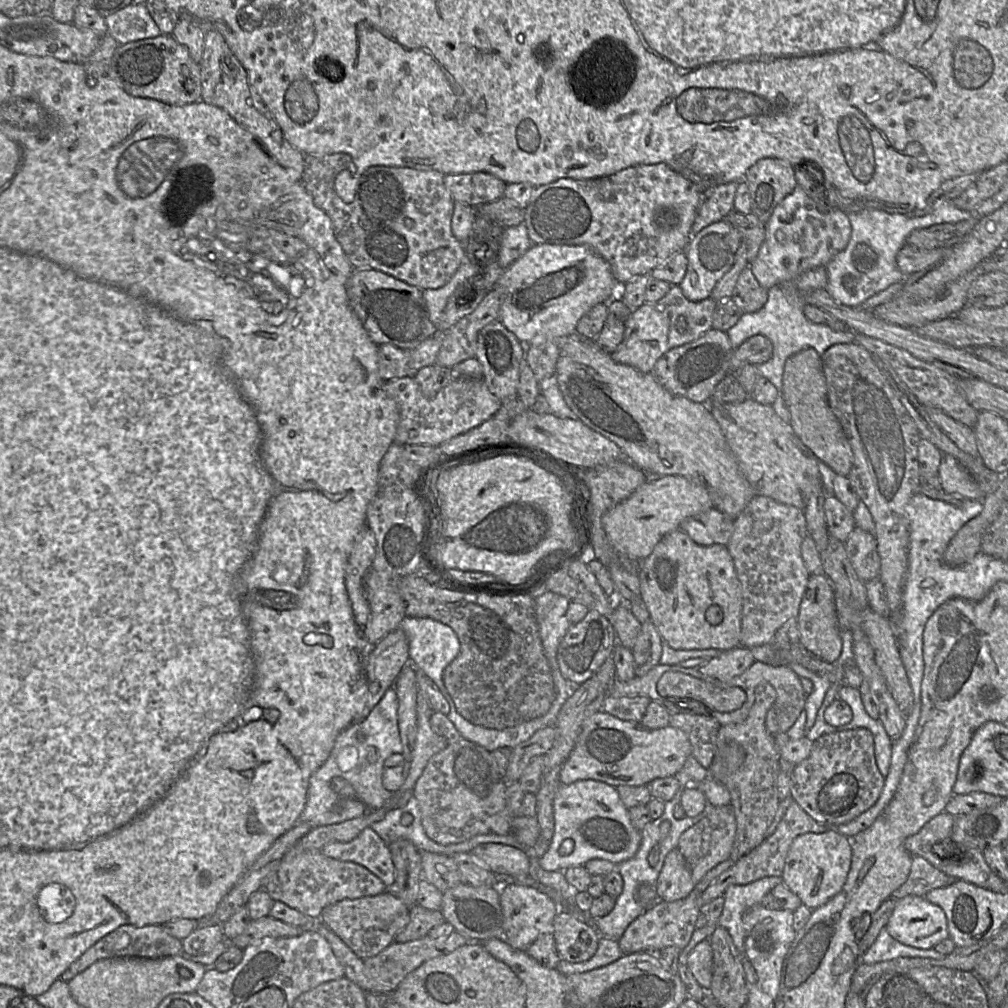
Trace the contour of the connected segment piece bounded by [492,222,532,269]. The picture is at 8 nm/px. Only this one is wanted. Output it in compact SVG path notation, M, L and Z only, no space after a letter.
M525 223L505 227L497 254L492 260L497 260L501 268L506 269L511 263L523 255L532 245Z

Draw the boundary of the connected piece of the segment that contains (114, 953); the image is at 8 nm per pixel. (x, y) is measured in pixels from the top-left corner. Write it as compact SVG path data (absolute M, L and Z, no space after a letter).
M123 925L107 934L91 946L83 955L73 962L60 976L60 980L65 982L73 979L93 963L112 957L141 957L149 959L159 959L168 956L181 955L183 953L182 941L168 934L160 925L146 925L136 927L133 925Z

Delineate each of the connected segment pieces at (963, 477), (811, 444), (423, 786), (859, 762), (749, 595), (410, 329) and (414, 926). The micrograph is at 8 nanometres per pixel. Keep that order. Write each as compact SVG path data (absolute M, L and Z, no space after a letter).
M949 454L942 456L938 476L941 490L947 495L959 495L967 501L982 500L985 495L969 472Z
M803 349L787 359L782 378L782 397L790 412L790 424L796 435L836 474L847 476L853 463L852 449L840 422L829 407L822 357L815 349Z
M440 712L432 713L430 726L435 734L446 738L447 746L429 759L413 789L427 836L438 844L448 845L481 834L510 834L515 815L508 805L507 784L491 752L463 738Z
M865 728L824 734L813 741L810 755L791 767L790 796L811 818L829 828L846 824L872 807L885 777L877 768L871 732Z
M754 496L734 518L734 529L727 548L733 558L742 587L743 608L740 646L749 649L770 644L776 631L789 619L797 618L800 604L810 577L802 556L801 543L808 535L804 511L775 501L767 496Z
M354 269L347 282L347 296L353 312L377 345L387 343L401 349L414 349L438 331L430 320L422 289L382 271Z
M418 904L410 907L409 922L396 935L394 941L405 943L428 935L429 931L445 921L440 910L426 909Z

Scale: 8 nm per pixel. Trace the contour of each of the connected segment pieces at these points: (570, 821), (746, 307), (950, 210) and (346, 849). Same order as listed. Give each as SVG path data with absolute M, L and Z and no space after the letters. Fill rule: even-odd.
M587 779L561 785L554 797L553 812L553 837L548 851L539 858L544 870L564 871L594 858L619 864L632 858L640 847L641 832L633 827L629 809L622 803L617 788L605 782ZM566 839L574 841L574 848L570 854L561 855L559 849Z
M751 263L740 273L731 299L744 314L760 310L767 302L768 291L753 275Z
M943 200L925 208L916 214L891 214L879 209L865 209L849 213L851 236L847 247L839 252L826 266L827 286L825 291L834 301L844 306L872 310L895 298L903 287L905 275L896 262L897 253L905 245L909 234L921 228L935 224L957 223L976 216L955 206L952 200ZM858 243L865 243L877 254L877 263L866 273L859 272L852 259L852 253Z
M365 827L349 842L329 843L321 851L327 857L340 861L350 861L364 866L380 878L388 889L393 889L396 880L396 870L392 856L386 843L371 827Z

